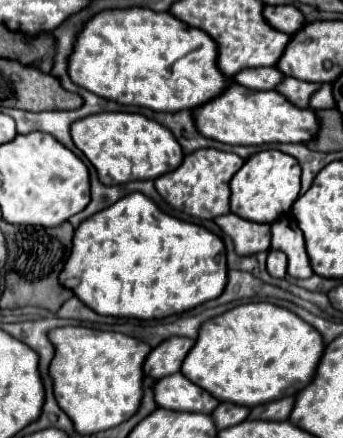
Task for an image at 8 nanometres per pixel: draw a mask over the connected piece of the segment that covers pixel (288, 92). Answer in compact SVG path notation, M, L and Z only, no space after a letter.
M286 77L286 79L282 79L280 85L276 85L276 91L282 93L292 105L296 105L300 109L306 109L308 107L308 99L310 99L312 91L316 91L316 87L320 87L320 85Z

